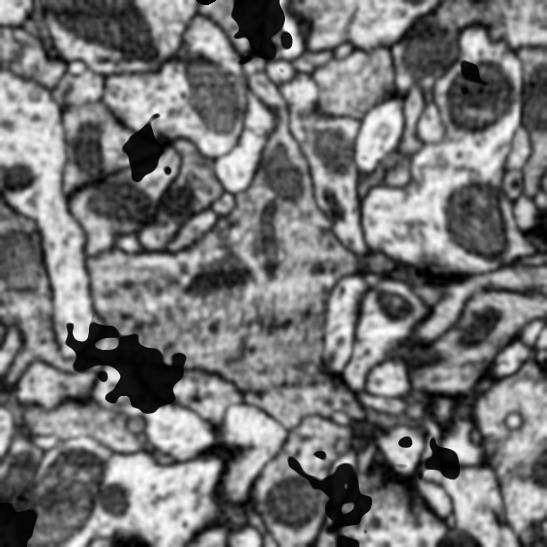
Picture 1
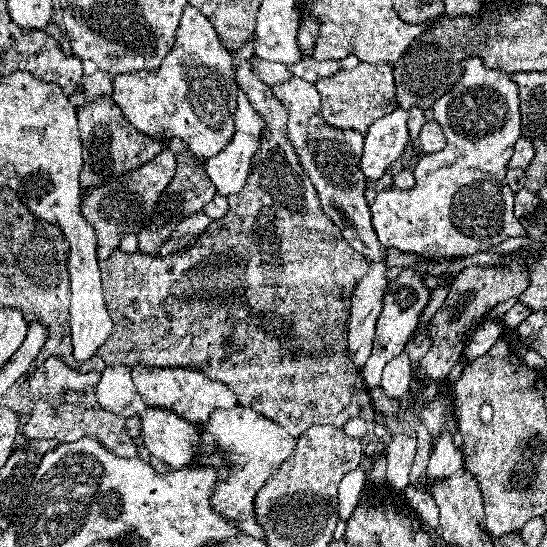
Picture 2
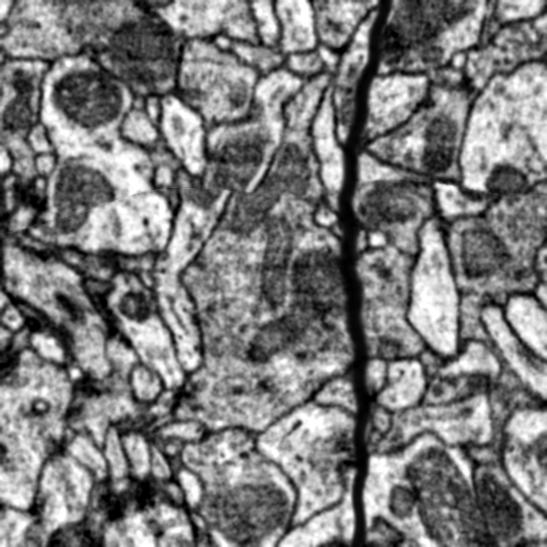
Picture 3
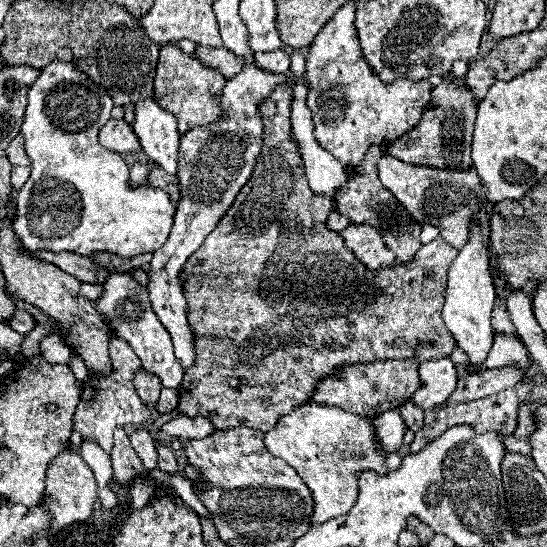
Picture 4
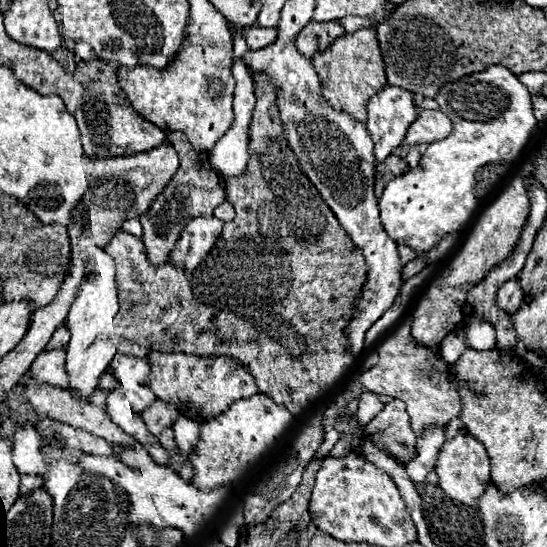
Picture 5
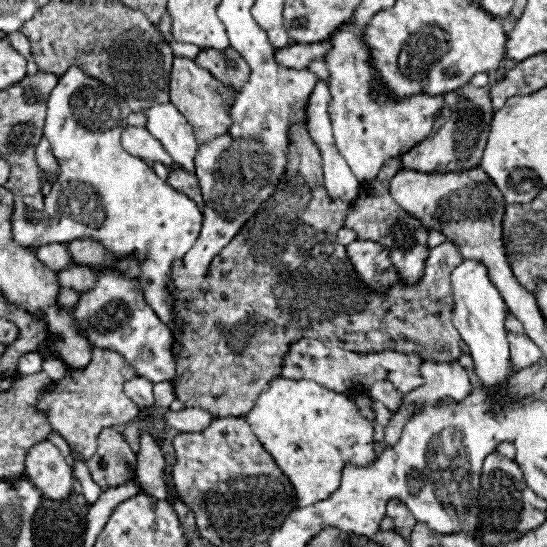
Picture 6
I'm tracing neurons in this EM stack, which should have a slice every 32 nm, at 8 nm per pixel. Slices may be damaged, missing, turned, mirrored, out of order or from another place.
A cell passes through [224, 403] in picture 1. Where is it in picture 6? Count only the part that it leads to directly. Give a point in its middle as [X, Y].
[345, 365]

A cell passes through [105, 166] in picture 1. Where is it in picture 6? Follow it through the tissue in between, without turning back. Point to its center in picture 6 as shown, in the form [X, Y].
[459, 134]

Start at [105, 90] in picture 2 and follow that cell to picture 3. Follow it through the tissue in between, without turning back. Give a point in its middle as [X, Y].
[446, 74]

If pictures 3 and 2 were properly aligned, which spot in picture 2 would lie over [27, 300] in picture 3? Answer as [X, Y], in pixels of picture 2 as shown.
[502, 297]

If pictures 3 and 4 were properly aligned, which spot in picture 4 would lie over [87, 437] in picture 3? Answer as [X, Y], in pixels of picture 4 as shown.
[94, 437]

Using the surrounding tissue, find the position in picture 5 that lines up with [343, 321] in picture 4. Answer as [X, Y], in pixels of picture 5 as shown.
[220, 314]

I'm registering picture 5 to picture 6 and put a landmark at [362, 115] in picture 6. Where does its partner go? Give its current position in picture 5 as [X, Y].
[201, 90]

